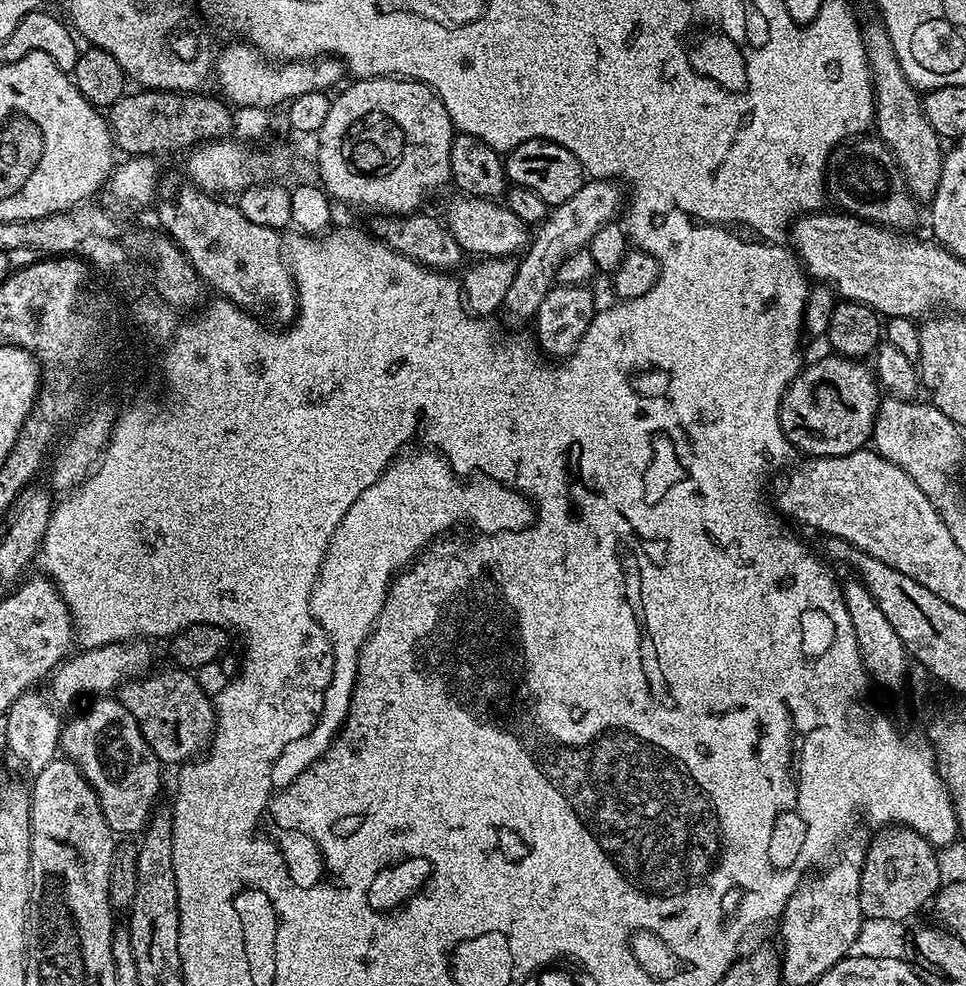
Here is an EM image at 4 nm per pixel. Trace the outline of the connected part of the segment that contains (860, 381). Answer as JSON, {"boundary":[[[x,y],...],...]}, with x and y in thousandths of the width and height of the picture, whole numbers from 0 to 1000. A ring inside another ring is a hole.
{"boundary":[[[856,359],[841,370],[829,372],[828,380],[820,384],[820,389],[812,397],[807,409],[807,431],[814,440],[817,451],[836,465],[847,462],[875,462],[895,453],[903,445],[903,433],[911,415],[913,395],[898,368],[880,361]]]}

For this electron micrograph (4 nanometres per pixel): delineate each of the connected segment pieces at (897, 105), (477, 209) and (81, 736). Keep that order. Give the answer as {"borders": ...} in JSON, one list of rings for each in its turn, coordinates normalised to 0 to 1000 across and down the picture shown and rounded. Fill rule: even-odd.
{"borders":[[[[907,26],[903,33],[898,33],[894,52],[899,54],[899,70],[903,73],[907,102],[906,133],[928,162],[940,194],[949,204],[964,204],[975,181],[978,156],[978,151],[973,150],[975,139],[969,135],[967,128],[963,128],[957,115],[953,94],[945,89],[944,84],[938,79],[930,63],[930,57],[925,55],[921,34],[915,27]]],[[[472,197],[464,207],[462,230],[474,249],[481,257],[489,259],[490,256],[493,262],[530,262],[541,257],[549,247],[548,228],[512,202]]],[[[99,708],[92,714],[95,715],[84,726],[63,737],[62,763],[79,774],[89,793],[93,793],[99,802],[116,845],[137,850],[148,845],[153,838],[153,829],[163,818],[168,772],[151,753],[139,724],[135,724],[123,709]]]]}

